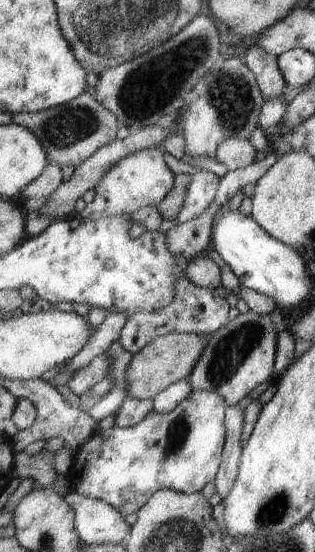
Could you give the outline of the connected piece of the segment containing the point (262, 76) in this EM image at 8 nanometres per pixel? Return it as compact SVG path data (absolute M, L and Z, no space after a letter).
M256 44L246 51L245 63L255 73L265 101L283 97L288 84L281 73L277 56L269 55L263 47Z

